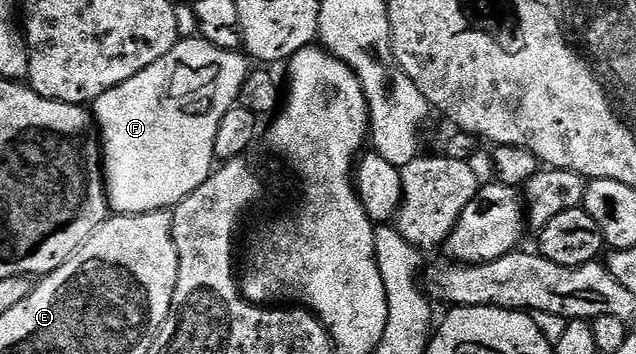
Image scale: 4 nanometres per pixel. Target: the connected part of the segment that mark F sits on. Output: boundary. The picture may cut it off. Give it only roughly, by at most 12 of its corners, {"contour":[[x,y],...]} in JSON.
{"contour":[[184,38],[94,102],[108,207],[175,208],[214,171],[250,71]]}

